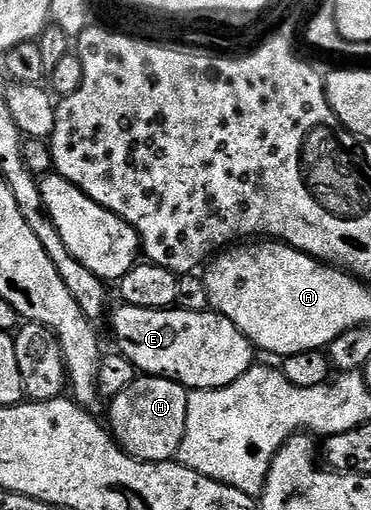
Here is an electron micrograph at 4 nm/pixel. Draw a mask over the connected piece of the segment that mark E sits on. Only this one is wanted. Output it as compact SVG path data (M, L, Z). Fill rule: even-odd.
M118 306L110 314L117 349L141 373L174 378L190 391L215 390L235 383L255 365L256 348L222 314L211 310L188 312L175 306L164 309Z

